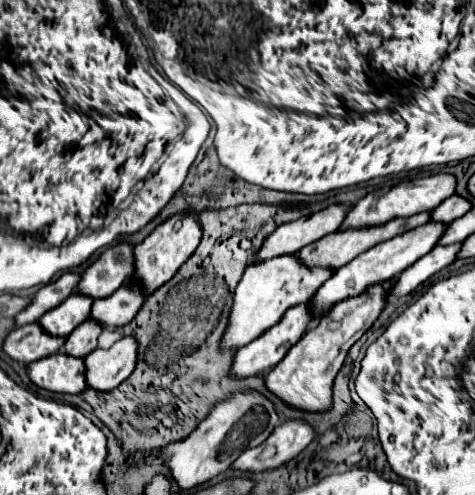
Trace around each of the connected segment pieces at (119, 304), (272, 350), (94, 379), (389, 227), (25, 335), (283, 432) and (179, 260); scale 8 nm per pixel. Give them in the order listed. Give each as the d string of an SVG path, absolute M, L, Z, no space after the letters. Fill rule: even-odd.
M126 282L124 286L120 286L120 290L110 294L108 298L96 300L92 304L90 316L108 328L118 328L128 324L138 314L146 298L148 298L146 294L140 294L140 286L132 290L132 286L128 286Z
M304 302L304 306L294 306L292 310L288 310L288 314L284 314L282 322L268 330L268 334L262 334L260 338L256 338L256 342L244 346L244 350L238 350L232 364L232 374L246 378L266 368L274 368L286 356L286 352L306 334L310 324L312 318L308 318L308 302Z
M124 336L110 348L94 350L86 358L86 382L96 390L112 390L124 382L138 362L138 340Z
M432 210L428 212L420 212L420 214L414 214L412 218L394 218L392 222L386 222L384 226L368 226L368 228L348 228L348 230L336 230L316 242L312 242L310 246L304 246L300 252L296 252L296 256L306 264L306 266L330 266L330 268L340 268L344 264L348 264L350 260L354 260L356 256L360 256L362 252L370 250L372 246L376 246L378 242L384 242L384 240L390 240L406 230L412 230L420 224L426 224L430 220L430 214Z
M38 322L12 330L4 340L4 352L10 358L26 364L60 352L60 346L64 346L64 338L52 338L52 334L44 334Z
M286 420L284 424L278 426L278 430L274 430L270 434L270 438L252 448L246 450L234 464L232 470L234 472L264 472L276 466L282 466L284 462L292 460L294 456L298 456L312 440L314 440L316 432L314 428L304 422L304 420Z
M174 214L172 218L164 220L160 226L154 228L154 232L138 244L136 250L136 274L134 278L142 280L144 292L152 294L156 288L160 288L164 282L168 282L178 268L194 254L196 246L200 244L202 238L202 226L200 226L200 216L198 214Z

